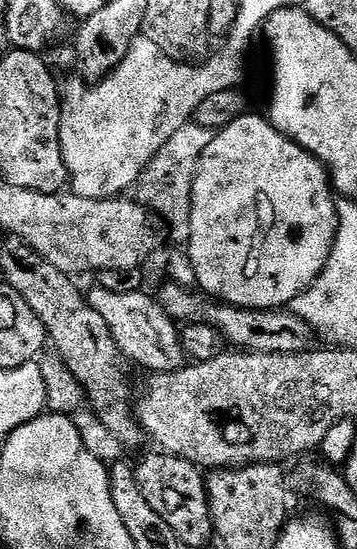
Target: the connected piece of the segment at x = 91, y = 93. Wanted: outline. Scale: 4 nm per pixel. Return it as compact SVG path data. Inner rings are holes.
M149 36L137 37L133 42L130 52L122 60L122 64L117 70L112 71L108 77L95 84L89 85L88 90L76 90L72 95L65 97L62 102L62 141L64 144L64 162L68 166L70 175L70 190L71 193L82 196L83 198L115 198L130 191L137 185L143 172L152 160L162 152L162 146L166 144L171 137L174 137L178 129L193 121L193 114L198 108L202 100L206 100L208 96L213 96L214 93L220 92L220 86L225 86L227 90L232 88L228 82L232 82L232 74L184 74L184 68L188 62L177 62L166 53L162 46L156 42L155 37Z

